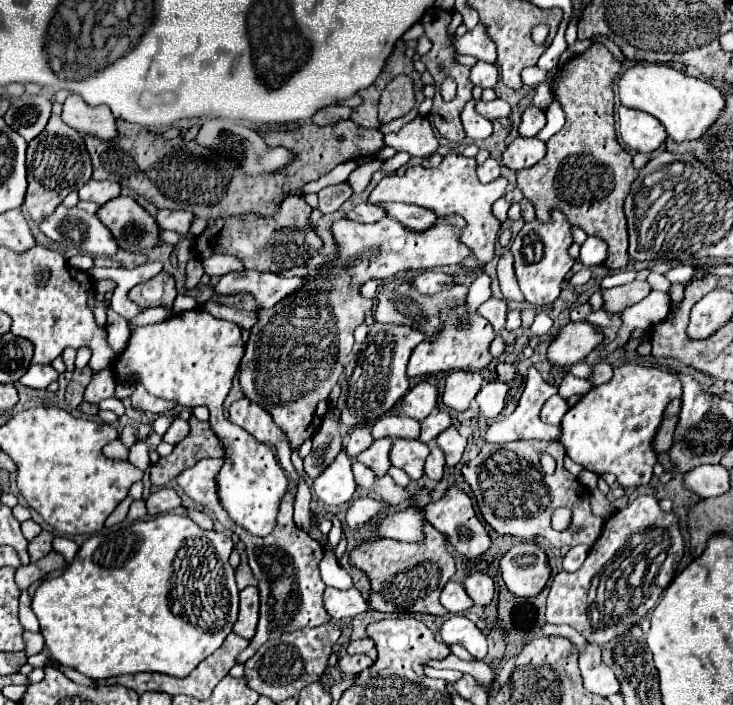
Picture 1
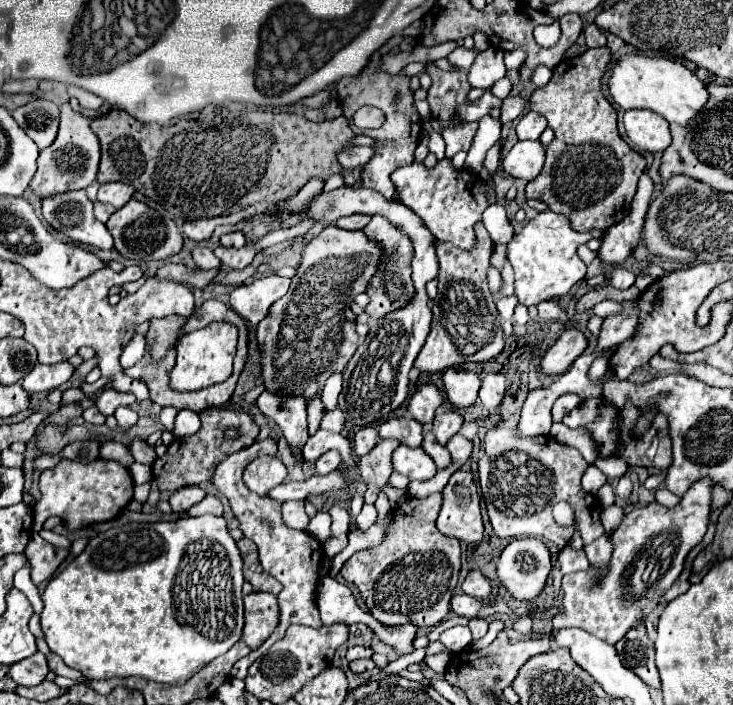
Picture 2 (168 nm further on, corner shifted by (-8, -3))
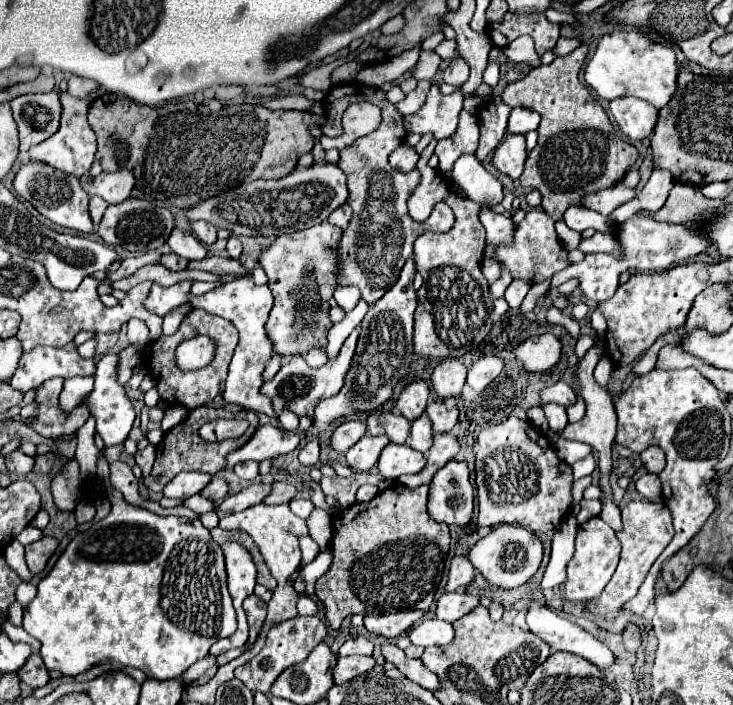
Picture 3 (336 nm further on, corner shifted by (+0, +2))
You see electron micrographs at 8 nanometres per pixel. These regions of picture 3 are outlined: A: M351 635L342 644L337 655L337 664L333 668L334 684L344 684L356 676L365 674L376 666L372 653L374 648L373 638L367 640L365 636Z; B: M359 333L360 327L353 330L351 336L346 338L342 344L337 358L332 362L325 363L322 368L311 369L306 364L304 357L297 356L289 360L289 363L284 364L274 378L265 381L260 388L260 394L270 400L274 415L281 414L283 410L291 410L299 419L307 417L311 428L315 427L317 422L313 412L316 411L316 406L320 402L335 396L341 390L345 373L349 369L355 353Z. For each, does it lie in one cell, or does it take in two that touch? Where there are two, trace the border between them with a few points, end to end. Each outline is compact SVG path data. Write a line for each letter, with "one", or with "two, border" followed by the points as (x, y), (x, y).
A: two, border (338, 655), (360, 654), (370, 656)
B: one

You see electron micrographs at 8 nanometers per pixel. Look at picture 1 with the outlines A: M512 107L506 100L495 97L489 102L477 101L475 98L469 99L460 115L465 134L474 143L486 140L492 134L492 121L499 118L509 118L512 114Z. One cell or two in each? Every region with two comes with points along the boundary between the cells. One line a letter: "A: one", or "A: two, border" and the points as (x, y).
A: two, border (478, 101), (475, 104), (476, 110), (491, 121)

